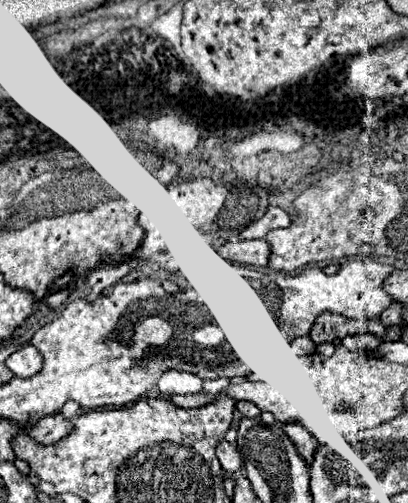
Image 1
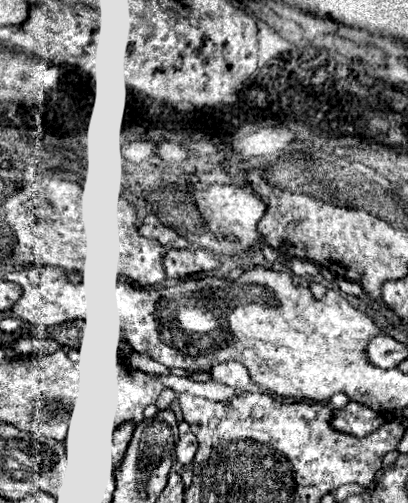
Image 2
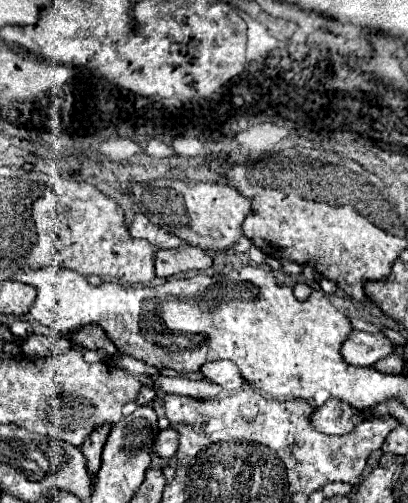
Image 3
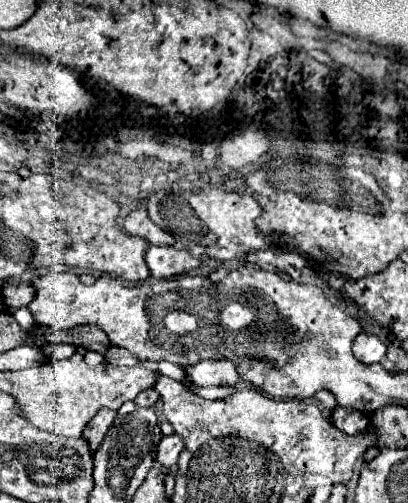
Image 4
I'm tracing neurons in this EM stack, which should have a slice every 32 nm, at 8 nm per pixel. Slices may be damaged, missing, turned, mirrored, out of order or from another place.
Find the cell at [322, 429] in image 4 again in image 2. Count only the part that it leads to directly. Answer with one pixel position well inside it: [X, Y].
[254, 467]

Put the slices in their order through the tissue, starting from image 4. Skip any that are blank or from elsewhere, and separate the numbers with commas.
4, 1, 2, 3

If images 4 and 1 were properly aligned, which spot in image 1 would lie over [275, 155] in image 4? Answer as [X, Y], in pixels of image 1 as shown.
[147, 143]

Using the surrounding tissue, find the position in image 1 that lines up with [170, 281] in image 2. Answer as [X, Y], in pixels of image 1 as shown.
[262, 268]

